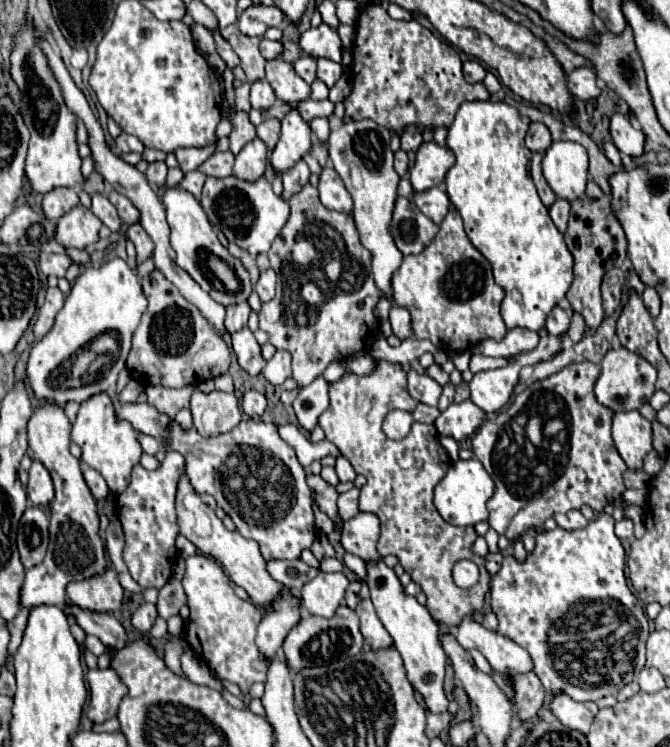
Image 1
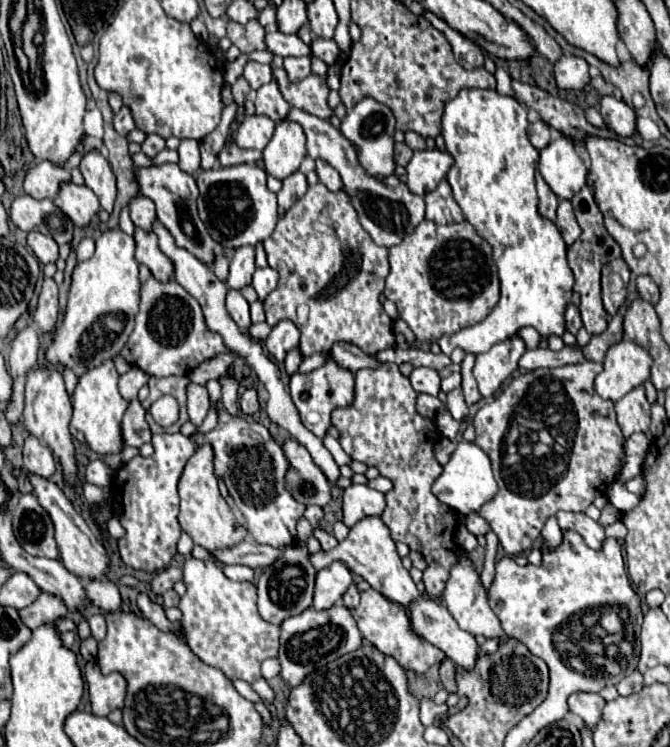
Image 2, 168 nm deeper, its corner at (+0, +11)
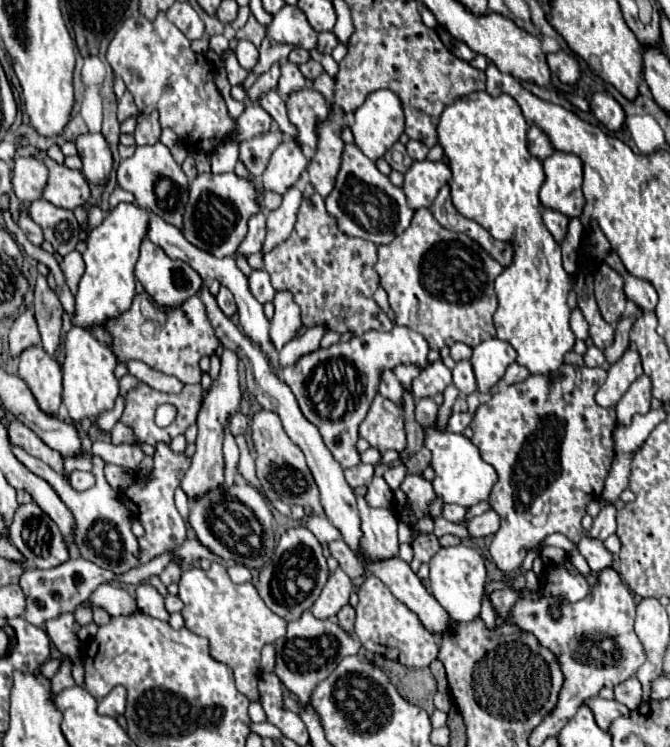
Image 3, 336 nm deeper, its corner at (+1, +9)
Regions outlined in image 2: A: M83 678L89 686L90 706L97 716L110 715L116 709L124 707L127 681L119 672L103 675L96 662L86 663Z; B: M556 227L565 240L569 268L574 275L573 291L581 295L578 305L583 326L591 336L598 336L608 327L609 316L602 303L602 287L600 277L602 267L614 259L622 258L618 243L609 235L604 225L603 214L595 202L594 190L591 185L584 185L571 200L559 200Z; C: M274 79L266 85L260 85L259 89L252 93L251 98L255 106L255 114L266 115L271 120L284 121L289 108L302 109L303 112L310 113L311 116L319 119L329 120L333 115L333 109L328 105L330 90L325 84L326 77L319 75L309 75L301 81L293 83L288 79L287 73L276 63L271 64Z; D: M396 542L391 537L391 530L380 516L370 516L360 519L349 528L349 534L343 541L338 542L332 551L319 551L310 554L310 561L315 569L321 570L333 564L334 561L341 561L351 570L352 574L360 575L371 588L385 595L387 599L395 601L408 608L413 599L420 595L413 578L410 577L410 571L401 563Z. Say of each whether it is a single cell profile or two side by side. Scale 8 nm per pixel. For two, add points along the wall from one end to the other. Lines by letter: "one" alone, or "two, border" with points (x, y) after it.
A: one
B: two, border (570, 200), (574, 217), (578, 222), (581, 232), (568, 248)
C: two, border (274, 77), (283, 99), (290, 107)
D: one

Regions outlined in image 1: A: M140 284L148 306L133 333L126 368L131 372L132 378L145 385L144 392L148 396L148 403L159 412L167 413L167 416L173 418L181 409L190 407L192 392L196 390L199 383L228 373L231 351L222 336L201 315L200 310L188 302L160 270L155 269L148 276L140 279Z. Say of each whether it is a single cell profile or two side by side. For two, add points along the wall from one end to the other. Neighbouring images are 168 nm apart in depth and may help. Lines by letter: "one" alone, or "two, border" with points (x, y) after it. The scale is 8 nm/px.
A: two, border (145, 386), (147, 384), (159, 384), (173, 388), (183, 387), (188, 384), (196, 386)

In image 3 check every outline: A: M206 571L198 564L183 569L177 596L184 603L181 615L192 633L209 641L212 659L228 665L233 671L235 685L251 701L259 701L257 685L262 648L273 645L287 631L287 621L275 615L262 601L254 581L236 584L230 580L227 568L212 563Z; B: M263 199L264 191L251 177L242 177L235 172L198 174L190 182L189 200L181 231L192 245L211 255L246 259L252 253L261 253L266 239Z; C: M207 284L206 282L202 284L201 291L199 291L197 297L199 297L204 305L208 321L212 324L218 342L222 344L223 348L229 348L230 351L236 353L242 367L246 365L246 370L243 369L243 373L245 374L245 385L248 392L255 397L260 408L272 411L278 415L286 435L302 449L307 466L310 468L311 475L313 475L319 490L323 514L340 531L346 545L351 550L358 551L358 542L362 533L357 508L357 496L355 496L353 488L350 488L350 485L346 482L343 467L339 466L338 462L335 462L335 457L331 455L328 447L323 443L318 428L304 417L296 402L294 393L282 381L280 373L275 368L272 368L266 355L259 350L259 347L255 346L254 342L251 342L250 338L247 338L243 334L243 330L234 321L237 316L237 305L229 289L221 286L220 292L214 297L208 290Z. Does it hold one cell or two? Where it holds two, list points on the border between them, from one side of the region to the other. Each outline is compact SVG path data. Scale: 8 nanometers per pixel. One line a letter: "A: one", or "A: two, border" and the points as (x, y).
A: one
B: two, border (263, 209), (247, 221), (247, 231), (235, 250), (235, 255)
C: two, border (216, 297), (219, 308), (233, 319)

